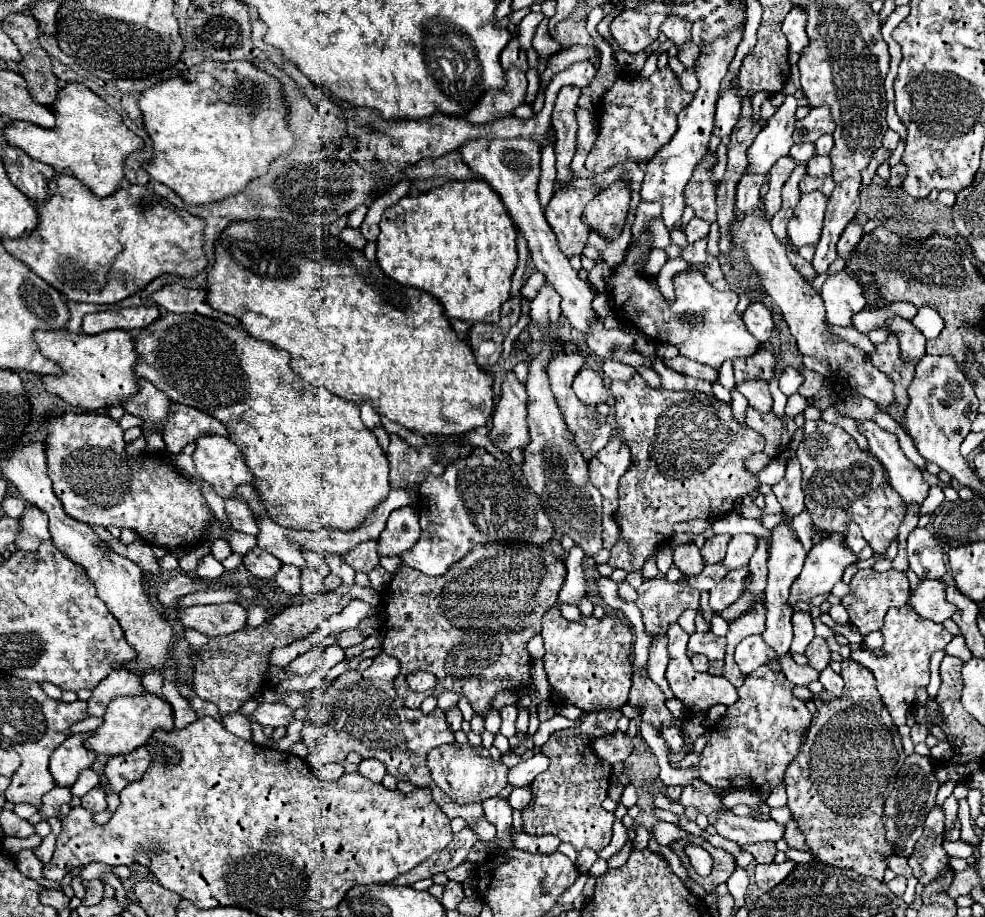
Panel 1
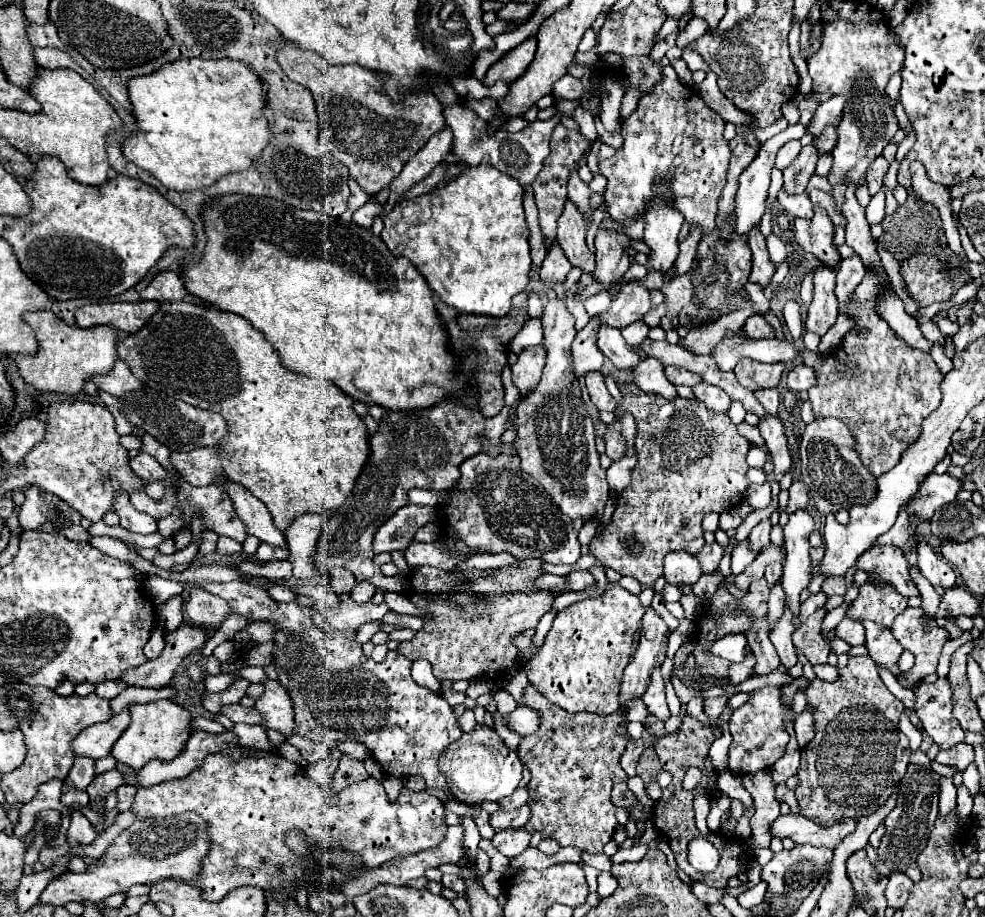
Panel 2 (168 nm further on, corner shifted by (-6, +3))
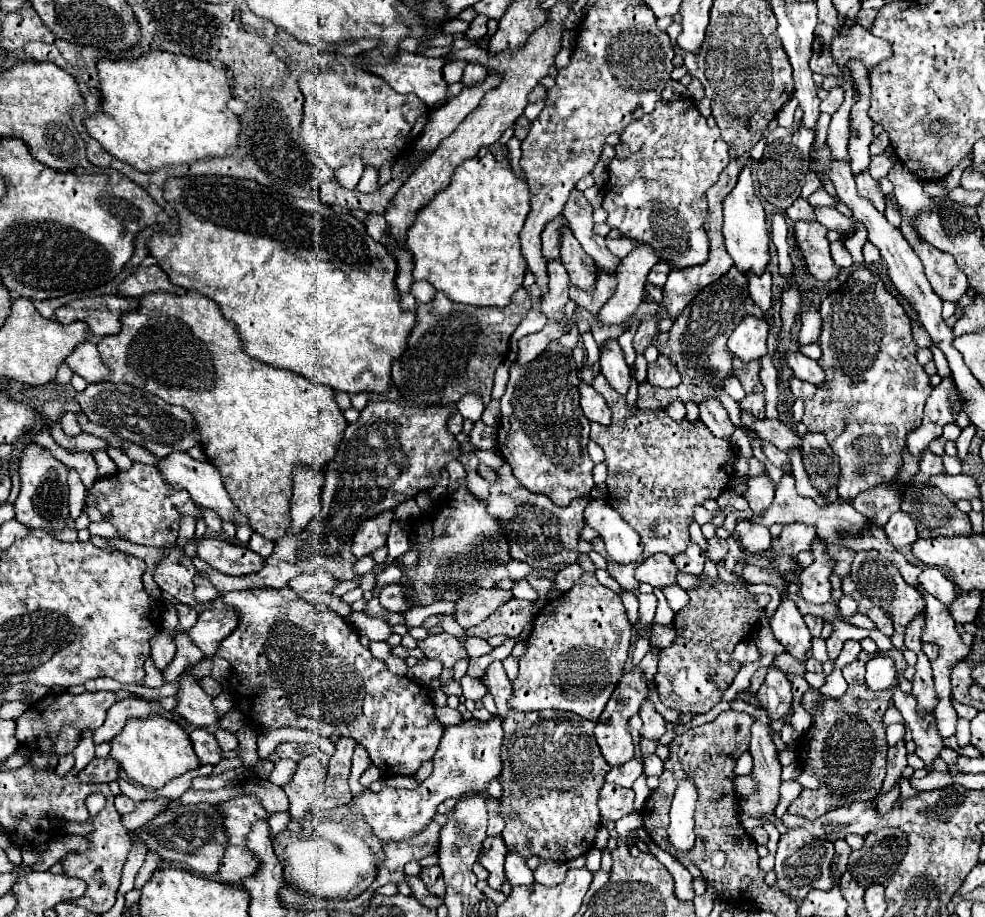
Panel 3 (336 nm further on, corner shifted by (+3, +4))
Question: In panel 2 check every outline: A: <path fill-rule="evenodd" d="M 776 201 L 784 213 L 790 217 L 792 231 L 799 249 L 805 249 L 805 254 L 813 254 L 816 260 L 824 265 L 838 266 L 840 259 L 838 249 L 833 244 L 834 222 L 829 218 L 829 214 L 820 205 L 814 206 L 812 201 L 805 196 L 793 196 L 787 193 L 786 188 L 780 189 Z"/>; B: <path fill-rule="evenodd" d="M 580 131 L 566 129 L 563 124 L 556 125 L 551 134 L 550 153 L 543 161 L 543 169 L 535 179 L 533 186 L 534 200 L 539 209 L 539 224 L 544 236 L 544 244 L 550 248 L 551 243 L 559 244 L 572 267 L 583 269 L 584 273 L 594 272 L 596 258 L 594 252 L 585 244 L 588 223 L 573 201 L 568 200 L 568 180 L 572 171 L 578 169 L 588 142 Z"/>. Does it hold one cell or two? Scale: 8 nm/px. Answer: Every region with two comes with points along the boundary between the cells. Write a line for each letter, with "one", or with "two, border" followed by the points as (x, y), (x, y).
A: two, border (814, 206), (812, 217), (796, 217), (791, 221)
B: two, border (567, 199), (562, 211), (556, 218), (555, 242)

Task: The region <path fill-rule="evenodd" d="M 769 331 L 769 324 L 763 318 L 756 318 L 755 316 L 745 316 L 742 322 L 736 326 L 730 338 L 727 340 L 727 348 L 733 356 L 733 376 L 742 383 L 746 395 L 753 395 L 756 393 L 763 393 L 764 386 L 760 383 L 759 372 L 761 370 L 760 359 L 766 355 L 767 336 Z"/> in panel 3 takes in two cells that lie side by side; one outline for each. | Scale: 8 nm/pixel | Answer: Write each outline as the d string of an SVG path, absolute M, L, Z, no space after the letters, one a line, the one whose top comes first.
M745 316L727 340L727 348L742 363L762 359L767 349L769 324L763 318Z
M733 359L733 376L742 383L746 395L763 393L764 386L760 383L759 372L761 370L760 359L742 363L740 359Z

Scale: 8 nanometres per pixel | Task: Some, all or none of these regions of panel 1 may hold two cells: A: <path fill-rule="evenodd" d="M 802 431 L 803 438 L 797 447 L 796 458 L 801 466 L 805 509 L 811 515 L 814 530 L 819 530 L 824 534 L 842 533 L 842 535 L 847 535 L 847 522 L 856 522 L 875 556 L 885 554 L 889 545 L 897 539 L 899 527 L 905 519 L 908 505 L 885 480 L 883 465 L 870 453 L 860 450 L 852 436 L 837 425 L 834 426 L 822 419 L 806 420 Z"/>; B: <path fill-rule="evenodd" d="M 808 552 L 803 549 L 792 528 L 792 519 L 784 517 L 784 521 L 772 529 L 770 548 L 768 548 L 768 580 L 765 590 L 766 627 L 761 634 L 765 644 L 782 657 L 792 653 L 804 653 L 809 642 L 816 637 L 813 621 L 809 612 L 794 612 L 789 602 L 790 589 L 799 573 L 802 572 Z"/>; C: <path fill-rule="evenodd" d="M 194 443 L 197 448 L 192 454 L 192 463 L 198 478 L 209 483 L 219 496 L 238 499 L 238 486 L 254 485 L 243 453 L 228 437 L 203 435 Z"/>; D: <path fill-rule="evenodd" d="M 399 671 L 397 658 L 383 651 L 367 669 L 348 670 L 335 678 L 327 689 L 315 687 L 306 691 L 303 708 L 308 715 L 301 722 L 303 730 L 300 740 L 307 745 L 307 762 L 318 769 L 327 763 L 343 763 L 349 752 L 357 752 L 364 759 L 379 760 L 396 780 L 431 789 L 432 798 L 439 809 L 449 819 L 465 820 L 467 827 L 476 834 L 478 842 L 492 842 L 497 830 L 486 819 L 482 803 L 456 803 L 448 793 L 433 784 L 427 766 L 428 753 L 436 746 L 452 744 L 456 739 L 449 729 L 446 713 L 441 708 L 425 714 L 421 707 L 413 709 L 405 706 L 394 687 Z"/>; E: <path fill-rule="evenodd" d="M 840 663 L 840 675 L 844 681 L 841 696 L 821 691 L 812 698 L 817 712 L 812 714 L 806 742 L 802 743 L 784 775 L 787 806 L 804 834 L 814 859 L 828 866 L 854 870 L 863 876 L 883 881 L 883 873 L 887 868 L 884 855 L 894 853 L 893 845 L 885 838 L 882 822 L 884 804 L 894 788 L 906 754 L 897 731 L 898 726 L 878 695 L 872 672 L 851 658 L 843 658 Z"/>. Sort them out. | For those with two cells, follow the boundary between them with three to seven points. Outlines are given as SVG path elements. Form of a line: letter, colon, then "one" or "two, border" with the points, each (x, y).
A: one
B: two, border (794, 612), (790, 617), (792, 638), (789, 651), (791, 653)
C: one
D: one
E: one

